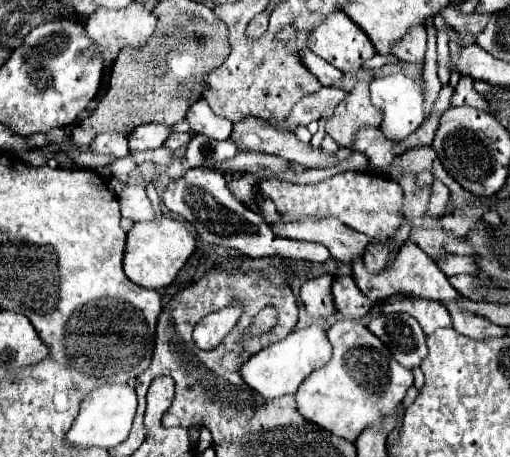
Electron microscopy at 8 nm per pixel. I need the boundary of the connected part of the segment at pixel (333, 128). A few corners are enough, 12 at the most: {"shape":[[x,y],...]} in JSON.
{"shape":[[357,82],[325,130],[339,146],[353,146],[355,130],[379,126],[383,114]]}

